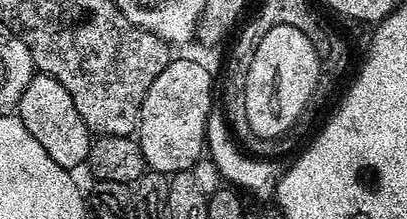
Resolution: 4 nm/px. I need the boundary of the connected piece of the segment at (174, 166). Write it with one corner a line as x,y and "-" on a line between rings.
171,58
170,63
152,81
138,113
136,142
147,168
154,171
189,172
203,158
206,144
206,122
210,100
210,71
194,59

